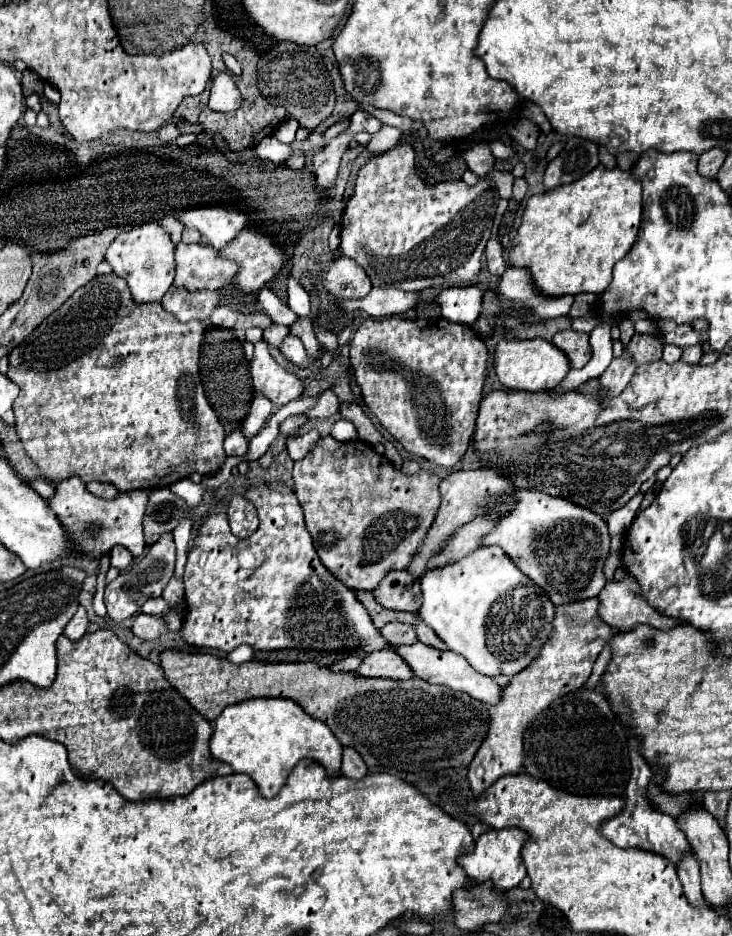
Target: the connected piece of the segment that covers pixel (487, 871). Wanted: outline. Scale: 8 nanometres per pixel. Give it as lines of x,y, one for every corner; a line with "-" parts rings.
504,828
504,830
492,830
482,834
476,840
476,848
472,854
466,854
458,860
458,864
464,868
466,876
472,878
474,882
486,882
492,880
494,886
498,890
510,890
514,886
518,886
522,882
522,878
526,876
526,866
522,862
520,850
524,846
524,842
528,842
528,832
520,830
520,828

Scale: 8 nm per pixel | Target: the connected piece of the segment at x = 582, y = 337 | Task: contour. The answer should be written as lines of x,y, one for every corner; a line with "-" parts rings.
562,330
552,340
554,346
558,346
570,360
572,368
582,368
590,360
590,344
588,334
576,332
576,330

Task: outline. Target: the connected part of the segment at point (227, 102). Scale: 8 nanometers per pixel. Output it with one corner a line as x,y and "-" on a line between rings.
226,72
214,76
210,84
208,106
218,112
230,112
230,110
238,110
240,104
242,104
242,94
236,82
232,80
232,76

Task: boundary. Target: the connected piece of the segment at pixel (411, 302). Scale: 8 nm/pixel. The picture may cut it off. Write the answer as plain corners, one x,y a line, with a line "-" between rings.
372,288
368,296
362,300
340,300
340,308
346,312
364,310
372,318
390,318
404,314
418,306
420,294
418,292
402,292
396,288

